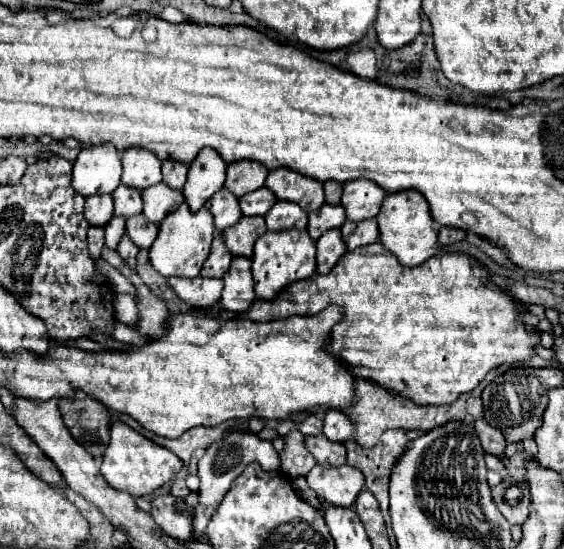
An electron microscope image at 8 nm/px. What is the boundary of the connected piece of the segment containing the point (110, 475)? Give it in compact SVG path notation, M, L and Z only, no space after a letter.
M112 423L112 437L102 457L100 473L104 475L108 485L114 487L116 491L128 493L132 497L144 497L154 493L164 483L172 481L174 475L178 475L178 471L182 469L182 465L184 465L182 459L178 459L166 447L152 443L150 439L146 439L144 435L140 435L138 431L134 431L124 423Z

